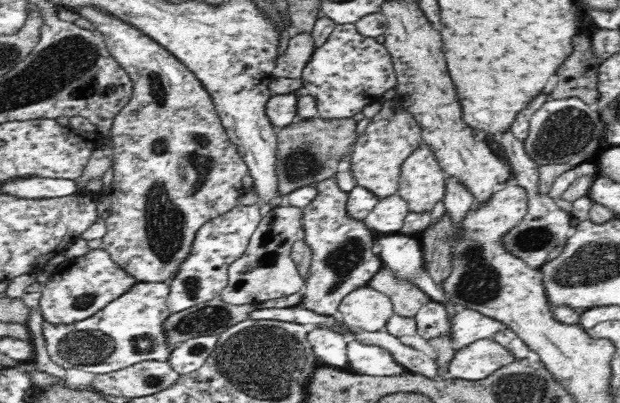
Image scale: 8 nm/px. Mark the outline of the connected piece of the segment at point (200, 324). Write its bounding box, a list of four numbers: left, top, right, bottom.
[164,297,254,348]

